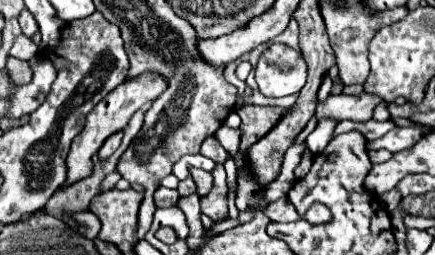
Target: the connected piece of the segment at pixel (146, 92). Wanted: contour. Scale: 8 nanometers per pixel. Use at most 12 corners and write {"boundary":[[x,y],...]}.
{"boundary":[[147,73],[113,89],[89,113],[67,155],[65,185],[93,173],[91,159],[131,115],[161,95]]}

